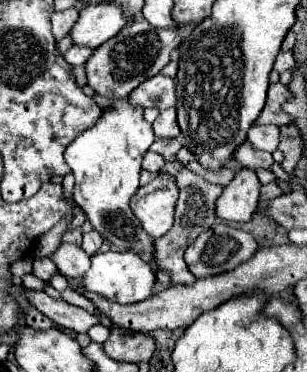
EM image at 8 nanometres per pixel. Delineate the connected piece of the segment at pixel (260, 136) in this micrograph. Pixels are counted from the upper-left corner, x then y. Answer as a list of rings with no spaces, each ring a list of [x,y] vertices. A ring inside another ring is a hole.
[[[252,126],[248,130],[248,140],[258,150],[274,152],[278,148],[278,126]]]

